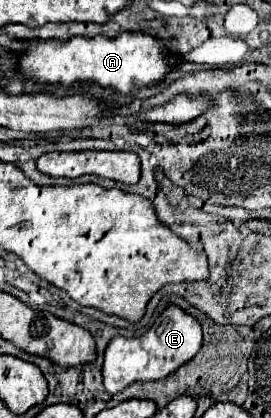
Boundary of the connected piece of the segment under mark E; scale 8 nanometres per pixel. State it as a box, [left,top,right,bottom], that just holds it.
[104,305,202,393]

